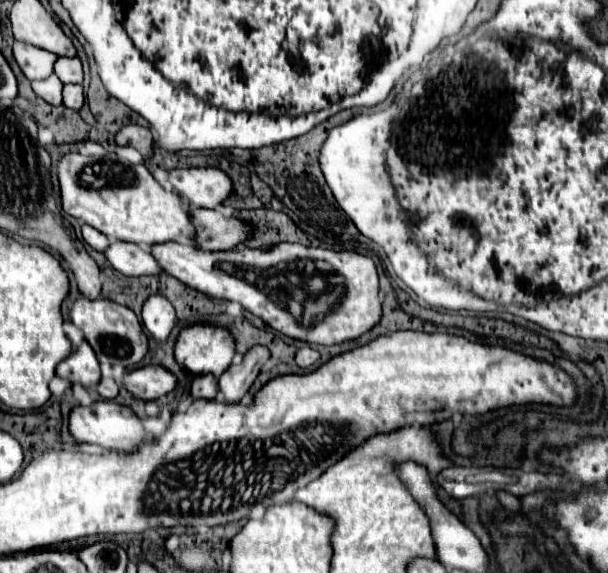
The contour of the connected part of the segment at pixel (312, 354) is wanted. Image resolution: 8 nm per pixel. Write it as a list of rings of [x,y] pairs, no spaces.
[[[301,347],[295,353],[295,363],[299,367],[311,367],[317,361],[319,361],[319,353],[315,349],[311,349],[311,347]]]

